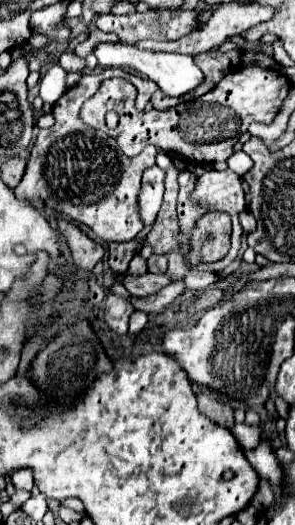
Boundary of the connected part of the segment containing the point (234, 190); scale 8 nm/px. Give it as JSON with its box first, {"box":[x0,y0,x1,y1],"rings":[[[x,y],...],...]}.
{"box":[190,169,246,271],"rings":[[[210,169],[196,179],[196,187],[190,193],[190,199],[200,207],[204,207],[206,213],[226,211],[232,217],[234,233],[232,233],[232,247],[226,259],[220,259],[218,263],[198,263],[198,267],[194,267],[194,271],[222,271],[226,265],[230,265],[236,259],[240,249],[242,227],[238,223],[238,213],[246,209],[240,177],[230,169],[226,171]]]}

